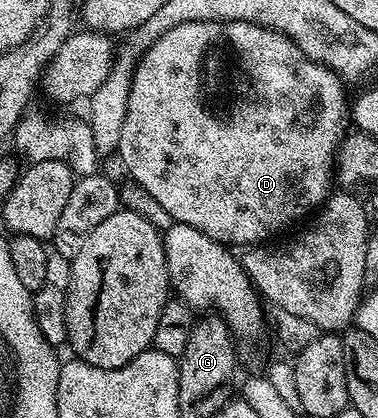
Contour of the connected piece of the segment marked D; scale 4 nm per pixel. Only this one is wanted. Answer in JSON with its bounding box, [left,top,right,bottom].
[117,19,349,249]

